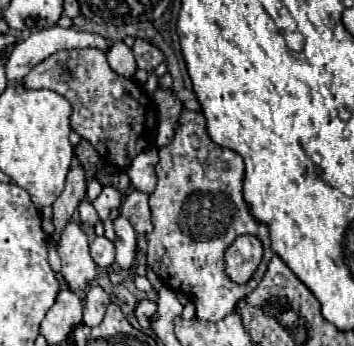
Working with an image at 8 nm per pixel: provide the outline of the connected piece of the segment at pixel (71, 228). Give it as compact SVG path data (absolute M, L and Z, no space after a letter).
M67 223L59 241L63 277L73 291L85 289L85 231L79 223Z

